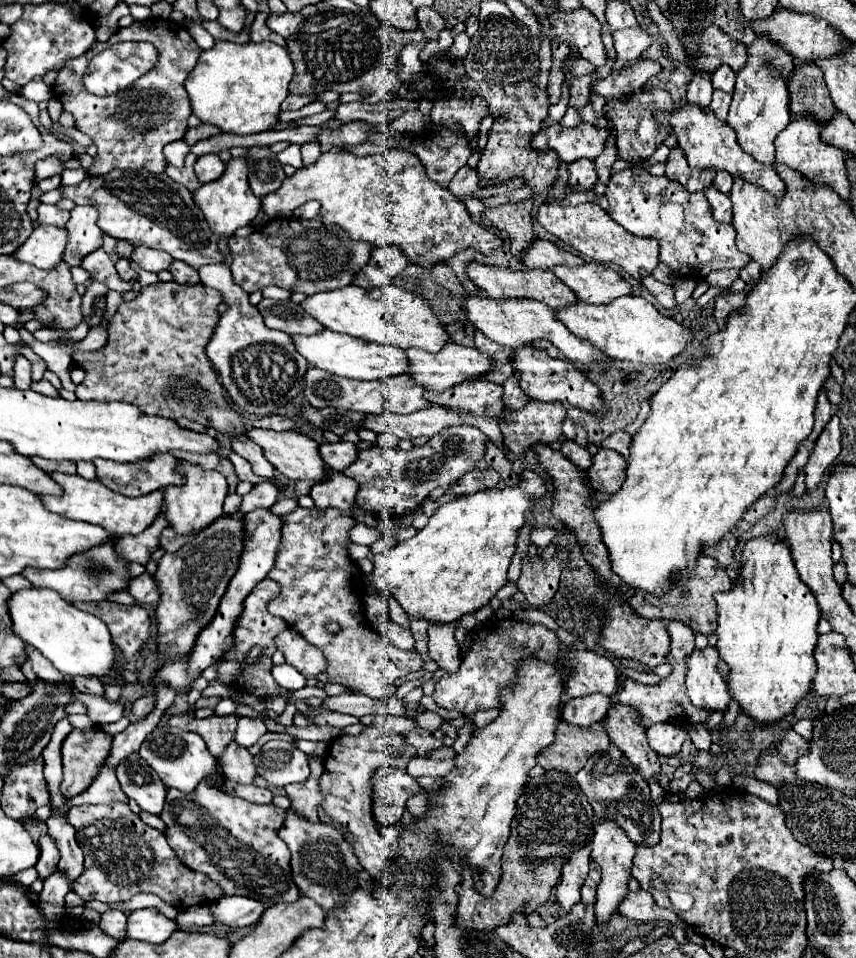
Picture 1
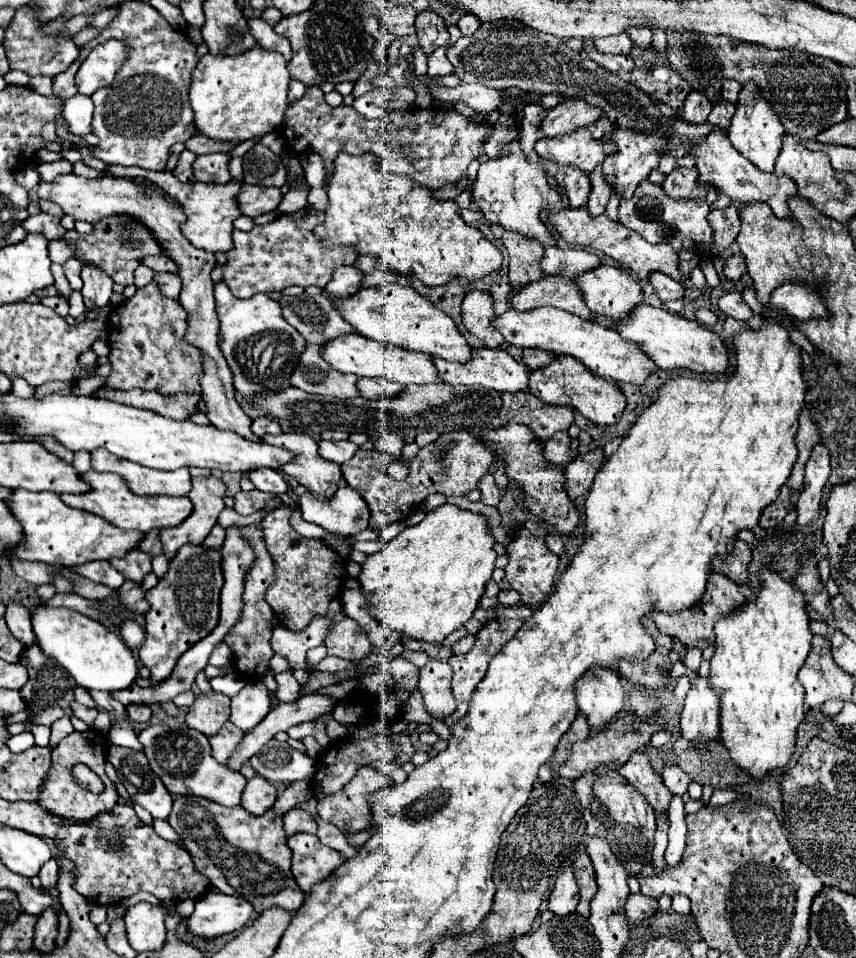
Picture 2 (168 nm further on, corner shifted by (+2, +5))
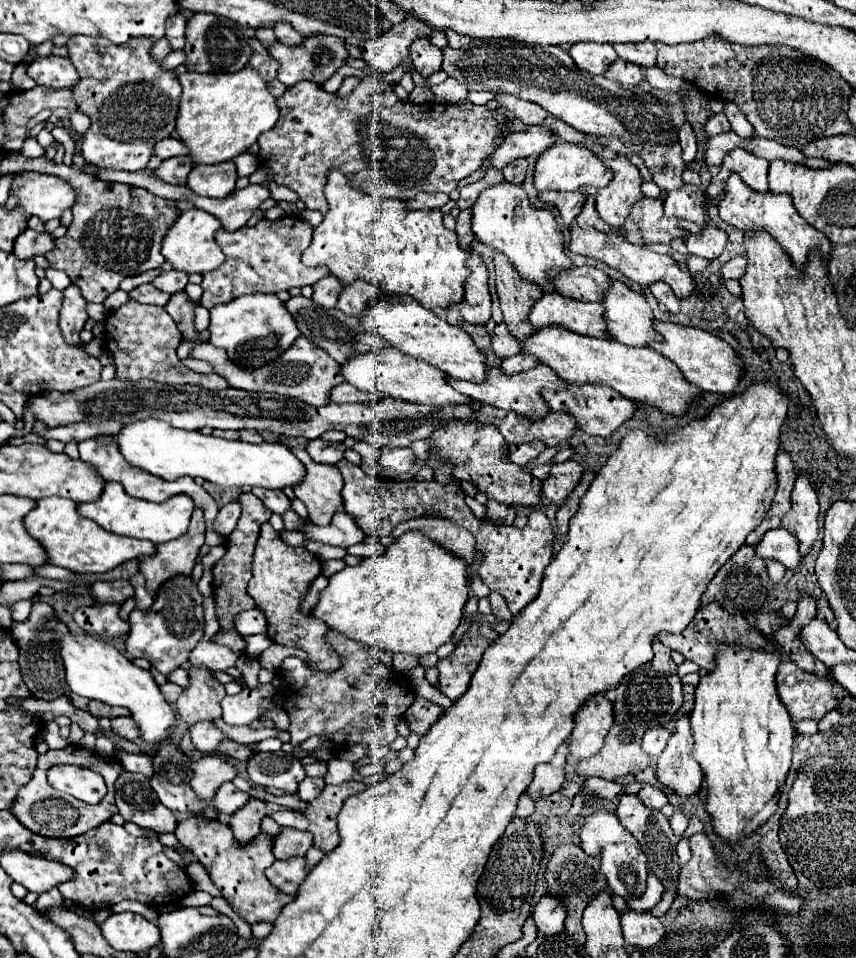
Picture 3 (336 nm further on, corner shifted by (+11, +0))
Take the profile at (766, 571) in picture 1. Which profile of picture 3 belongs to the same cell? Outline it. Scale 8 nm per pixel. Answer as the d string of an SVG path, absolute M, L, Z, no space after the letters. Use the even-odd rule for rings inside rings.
M722 644L716 654L716 670L708 672L696 686L696 702L692 708L694 716L690 712L690 728L694 734L694 758L706 778L706 812L710 814L714 832L732 846L756 832L778 810L778 800L790 770L792 740L796 732L774 688L774 676L780 658L780 648L776 648L776 652L764 652L760 648L752 650L736 648L734 644Z

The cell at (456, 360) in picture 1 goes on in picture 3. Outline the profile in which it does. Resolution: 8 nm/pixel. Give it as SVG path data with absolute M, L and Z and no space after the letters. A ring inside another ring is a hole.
M538 364L536 368L532 368L528 372L518 372L514 376L504 374L498 366L490 366L488 372L486 372L486 380L480 382L480 384L452 380L452 378L450 378L450 384L460 394L466 394L466 396L470 396L470 398L474 398L474 400L478 400L482 404L490 404L490 406L496 406L496 408L502 408L502 410L512 410L512 412L516 412L520 416L526 416L528 420L542 420L546 414L550 414L550 408L542 398L544 388L560 390L560 388L568 386L568 382L558 378L556 372L546 364Z

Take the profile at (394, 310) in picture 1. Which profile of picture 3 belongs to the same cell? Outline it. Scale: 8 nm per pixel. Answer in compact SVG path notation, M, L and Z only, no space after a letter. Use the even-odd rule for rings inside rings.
M382 296L380 302L376 302L368 308L362 322L368 330L382 334L384 340L388 340L392 346L400 348L404 354L424 360L424 362L440 368L442 372L446 372L452 378L470 380L470 382L482 382L486 378L486 370L488 370L486 356L474 344L470 334L466 334L460 326L448 324L438 314L434 314L432 310L426 310L410 296L396 296L396 298Z

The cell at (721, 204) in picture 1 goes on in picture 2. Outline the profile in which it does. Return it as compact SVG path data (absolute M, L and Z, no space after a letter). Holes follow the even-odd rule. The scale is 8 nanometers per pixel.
M729 205L727 209L713 209L709 215L707 215L713 231L715 231L715 241L717 243L717 251L723 251L727 249L737 233L739 233L739 213L733 205Z

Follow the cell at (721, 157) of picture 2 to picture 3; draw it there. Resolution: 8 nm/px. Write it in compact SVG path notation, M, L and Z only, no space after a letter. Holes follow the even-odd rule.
M732 174L730 180L726 180L724 200L718 204L718 212L726 224L730 224L738 230L768 232L782 246L782 250L788 252L788 258L792 260L792 264L796 264L796 268L804 268L808 264L810 252L820 252L822 260L826 260L826 262L830 260L832 244L822 236L822 232L816 232L816 228L812 228L808 222L804 222L800 218L800 214L792 206L792 196L788 196L788 194L752 192L752 188L748 188L736 174Z

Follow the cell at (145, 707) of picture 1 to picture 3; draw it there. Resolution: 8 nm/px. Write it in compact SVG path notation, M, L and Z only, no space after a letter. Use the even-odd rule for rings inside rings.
M112 718L112 732L116 732L118 736L126 738L126 740L136 740L140 736L140 732L136 732L136 724L132 724L132 718Z

